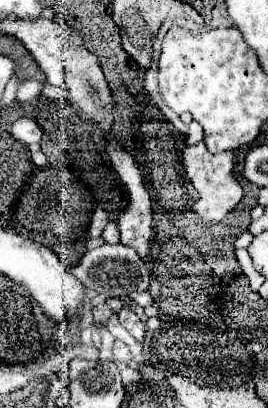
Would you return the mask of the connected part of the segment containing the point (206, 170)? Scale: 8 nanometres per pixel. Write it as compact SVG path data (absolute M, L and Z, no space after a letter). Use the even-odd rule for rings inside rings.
M200 141L196 145L184 147L182 165L184 165L186 177L190 179L190 183L196 189L198 199L194 203L194 209L202 219L216 223L216 221L224 219L226 213L240 203L244 191L242 191L240 181L236 179L236 151L222 151L222 153L212 155Z

